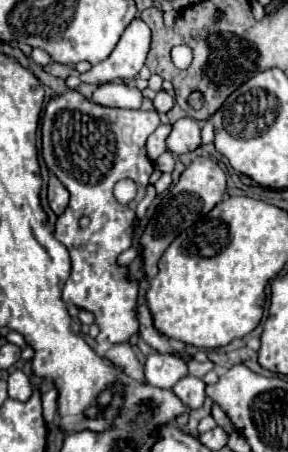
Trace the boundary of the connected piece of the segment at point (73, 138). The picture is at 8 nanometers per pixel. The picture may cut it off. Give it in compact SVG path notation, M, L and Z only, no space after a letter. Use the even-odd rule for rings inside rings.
M72 89L54 97L46 105L44 119L42 119L42 157L48 169L70 191L70 203L66 211L58 217L54 227L54 237L68 249L72 259L72 271L68 281L64 283L62 301L92 313L96 325L100 327L96 341L108 341L112 345L128 341L130 335L138 331L138 317L136 317L138 281L130 279L128 265L118 265L116 259L132 243L132 225L136 219L134 207L146 195L148 179L154 173L154 163L150 161L146 153L146 139L148 135L152 135L152 131L156 131L158 125L160 125L160 117L154 109L132 111L132 109L102 107ZM120 179L132 179L138 187L138 195L128 205L120 205L112 195L112 189Z

